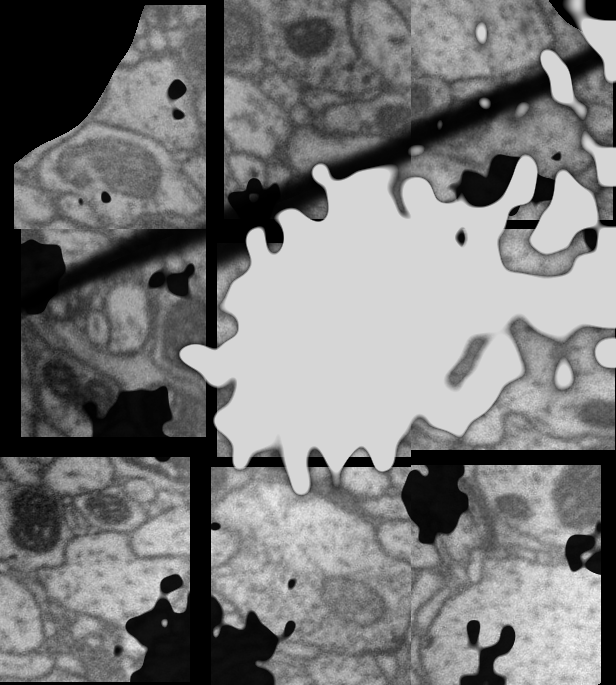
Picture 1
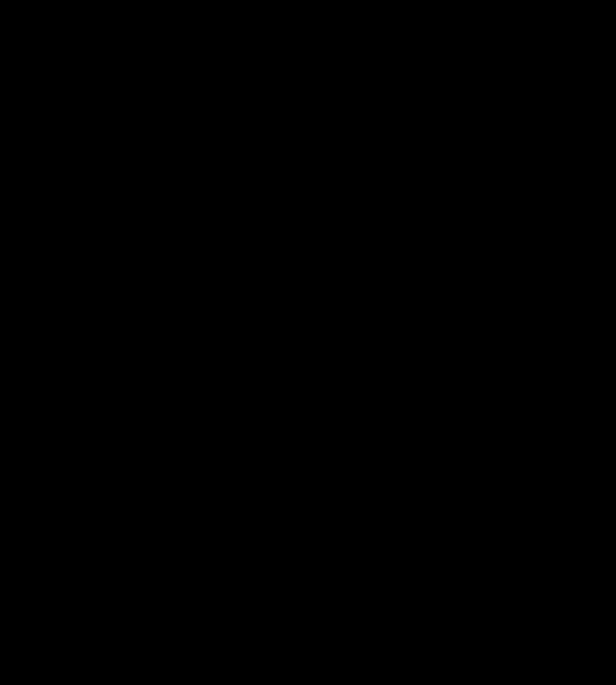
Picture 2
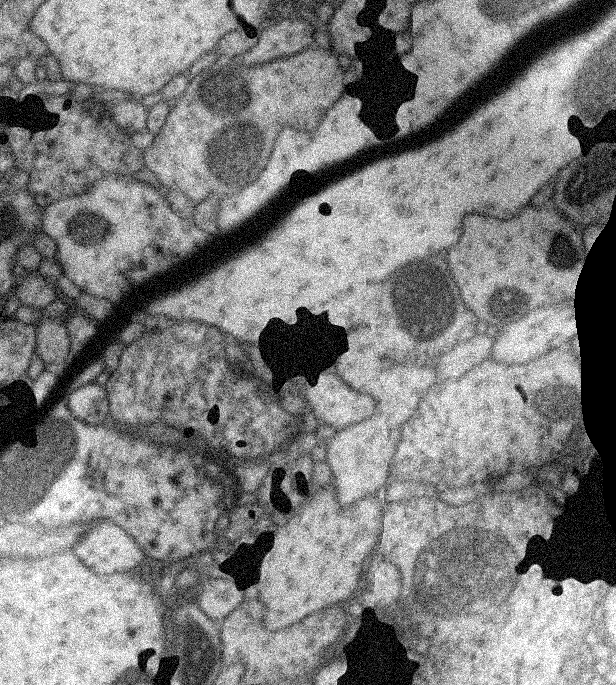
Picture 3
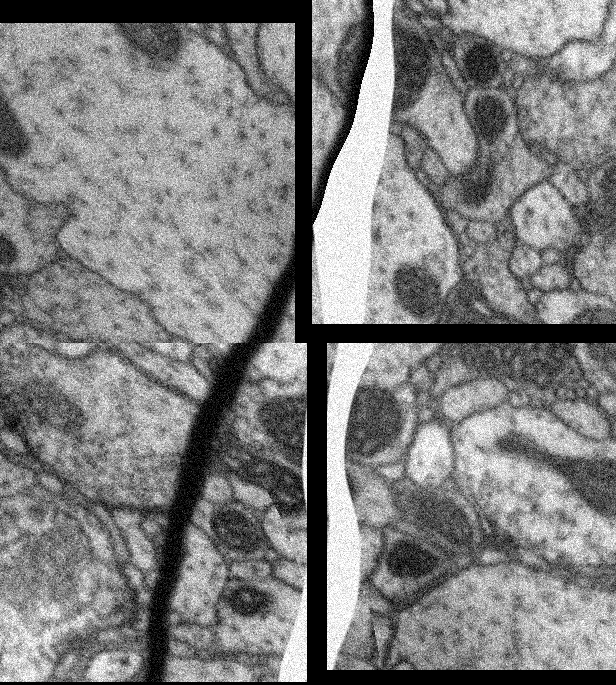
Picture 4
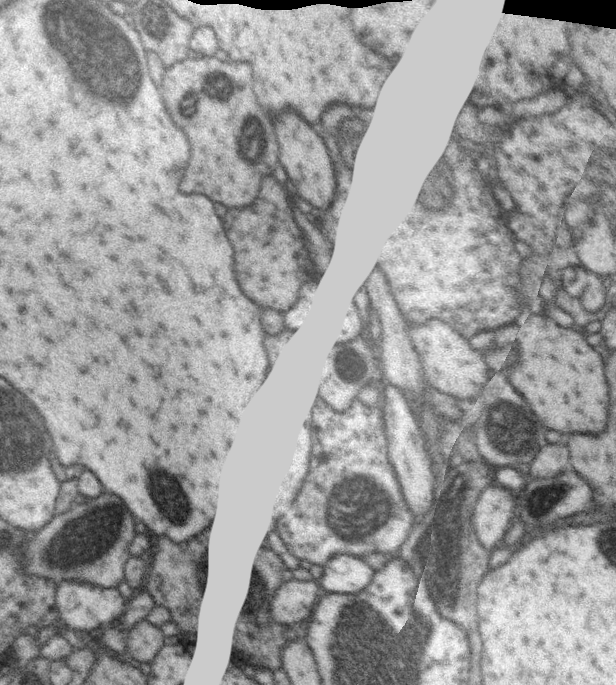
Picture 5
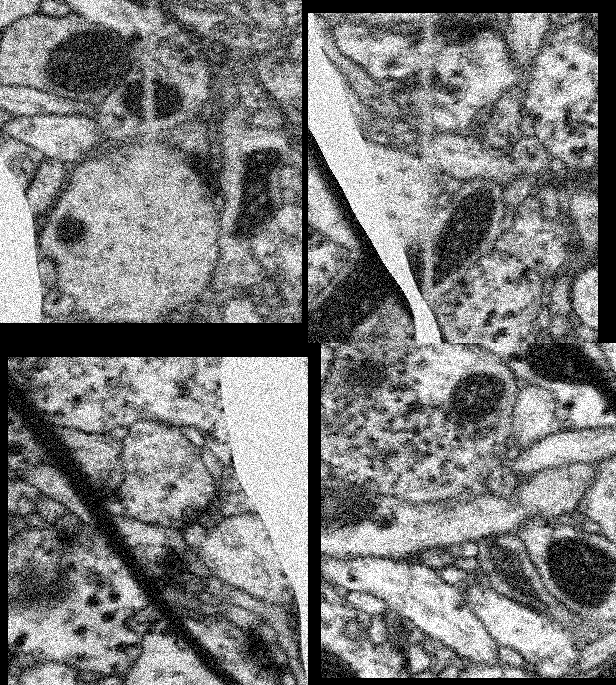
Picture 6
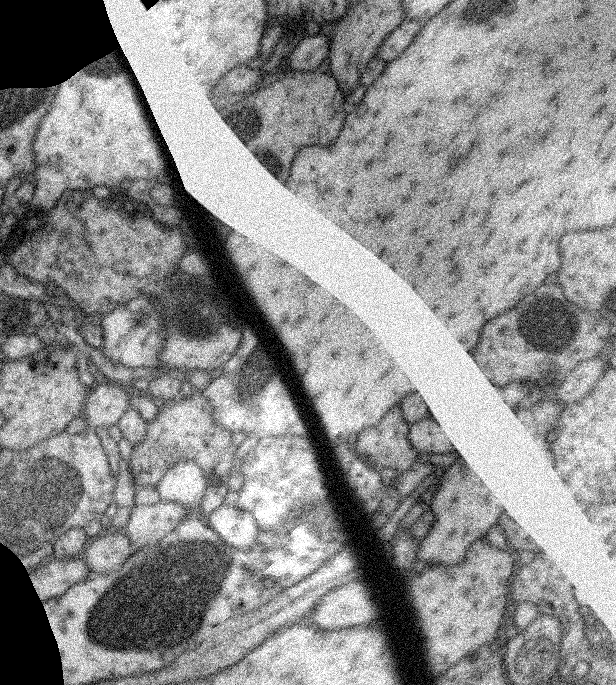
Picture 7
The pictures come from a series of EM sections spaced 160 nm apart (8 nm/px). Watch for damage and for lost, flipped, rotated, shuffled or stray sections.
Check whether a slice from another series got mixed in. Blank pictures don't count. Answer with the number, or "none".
6

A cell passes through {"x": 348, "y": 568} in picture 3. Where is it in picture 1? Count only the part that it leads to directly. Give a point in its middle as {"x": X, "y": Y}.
{"x": 102, "y": 577}

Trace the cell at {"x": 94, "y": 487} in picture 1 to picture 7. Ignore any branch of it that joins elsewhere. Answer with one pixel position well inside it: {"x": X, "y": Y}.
{"x": 358, "y": 603}

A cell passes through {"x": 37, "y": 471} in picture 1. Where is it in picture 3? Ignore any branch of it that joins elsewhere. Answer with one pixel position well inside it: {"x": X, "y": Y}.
{"x": 218, "y": 598}

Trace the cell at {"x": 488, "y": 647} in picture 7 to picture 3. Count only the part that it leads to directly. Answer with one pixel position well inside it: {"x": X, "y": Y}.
{"x": 268, "y": 656}

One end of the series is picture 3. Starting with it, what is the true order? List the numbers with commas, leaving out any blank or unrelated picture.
3, 7, 5, 4, 1

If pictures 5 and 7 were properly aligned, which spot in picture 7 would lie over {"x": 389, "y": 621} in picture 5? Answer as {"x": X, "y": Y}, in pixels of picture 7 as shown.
{"x": 213, "y": 591}

